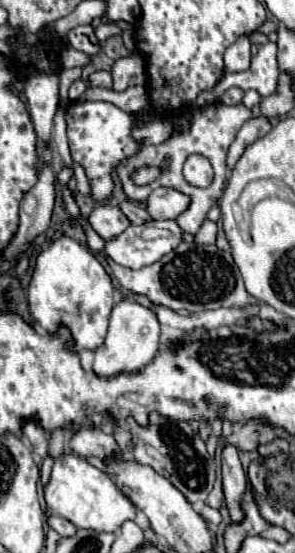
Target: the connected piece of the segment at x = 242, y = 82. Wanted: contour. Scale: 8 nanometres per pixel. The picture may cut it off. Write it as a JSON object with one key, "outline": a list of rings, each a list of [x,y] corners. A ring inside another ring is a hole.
{"outline":[[[267,42],[253,56],[249,70],[245,70],[245,72],[225,72],[225,76],[221,78],[221,82],[215,88],[203,91],[197,96],[196,106],[202,107],[216,103],[221,98],[221,94],[231,86],[237,86],[241,90],[257,90],[261,94],[261,98],[265,98],[265,96],[275,92],[277,76],[279,76],[277,44]]]}

